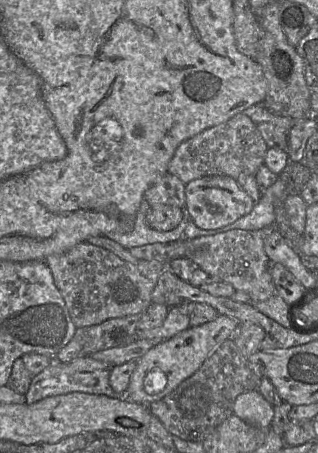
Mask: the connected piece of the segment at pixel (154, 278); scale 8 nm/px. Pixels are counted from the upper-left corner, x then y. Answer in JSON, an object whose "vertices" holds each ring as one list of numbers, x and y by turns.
{"vertices":[[87,242,79,243,65,253,50,255,45,262,77,328,98,325,108,319,143,314,152,304,152,292,170,263,139,260,137,264,132,264]]}

